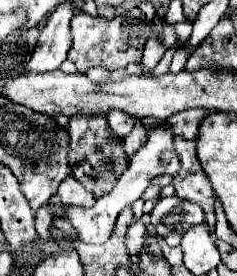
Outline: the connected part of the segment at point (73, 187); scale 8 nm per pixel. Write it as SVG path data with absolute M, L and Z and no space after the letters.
M69 176L65 182L61 182L59 188L59 198L65 206L81 206L81 208L91 208L95 204L95 196L89 194L79 180Z

